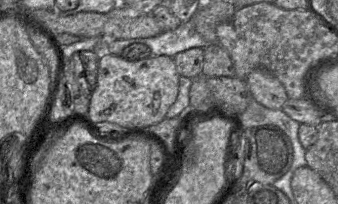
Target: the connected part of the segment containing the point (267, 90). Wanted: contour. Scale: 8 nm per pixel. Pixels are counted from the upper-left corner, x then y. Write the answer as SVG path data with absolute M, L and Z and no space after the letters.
M265 69L253 70L245 81L253 99L266 108L281 109L288 100L282 83Z

